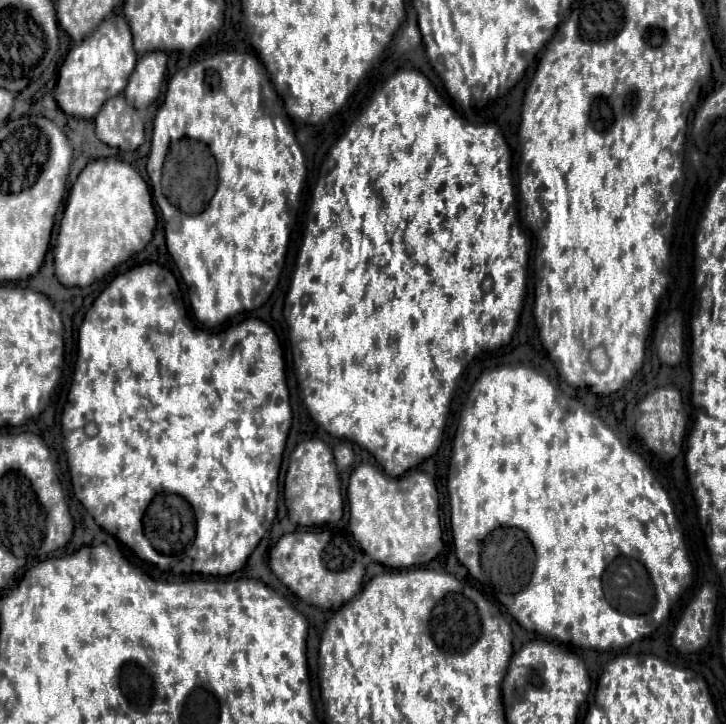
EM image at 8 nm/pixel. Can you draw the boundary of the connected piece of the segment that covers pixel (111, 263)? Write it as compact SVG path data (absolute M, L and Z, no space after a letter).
M95 159L87 163L87 167L79 173L71 193L67 197L67 205L63 211L63 219L59 223L57 247L55 255L55 277L65 287L89 287L93 281L109 273L119 263L125 263L133 253L141 251L151 239L155 231L155 209L151 203L151 193L145 179L129 165L119 159Z

